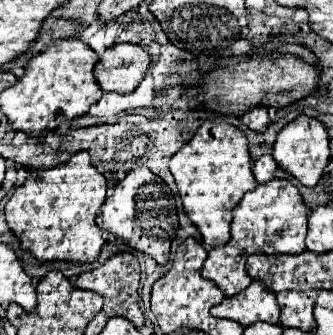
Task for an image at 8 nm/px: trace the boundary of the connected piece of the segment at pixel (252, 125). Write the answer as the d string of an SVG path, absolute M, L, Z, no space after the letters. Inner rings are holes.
M253 108L253 110L249 110L241 120L245 122L245 126L249 130L255 130L255 132L265 132L267 126L269 126L269 116L267 116L265 108Z

